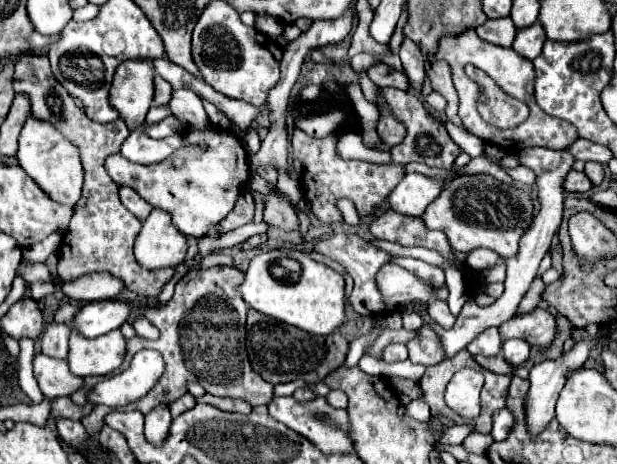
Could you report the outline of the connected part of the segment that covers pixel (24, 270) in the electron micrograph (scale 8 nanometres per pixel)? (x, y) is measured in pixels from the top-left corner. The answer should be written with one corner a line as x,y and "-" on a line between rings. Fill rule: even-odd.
20,261
18,265
18,275
28,281
28,283
34,283
34,281
52,281
52,275
48,273
48,267
44,263
28,263
28,261

